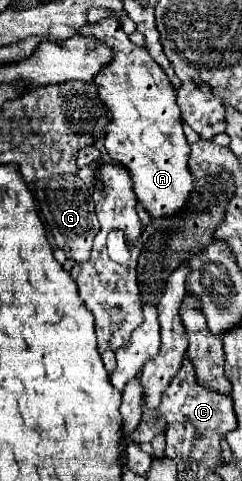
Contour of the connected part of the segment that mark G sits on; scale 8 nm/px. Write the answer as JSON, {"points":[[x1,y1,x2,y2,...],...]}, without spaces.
{"points":[[52,175,36,183,36,199,40,203,40,211,48,223,48,229,54,237,56,247,64,249,68,259,86,261,92,251,92,241,100,229,94,203,88,187,78,175]]}

